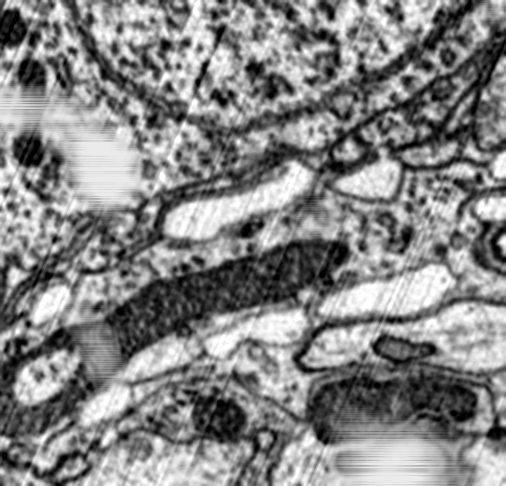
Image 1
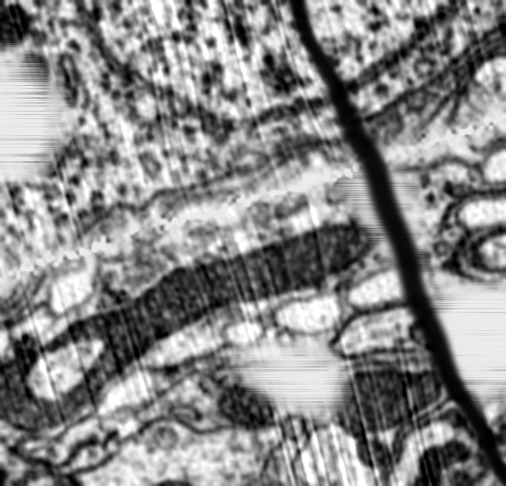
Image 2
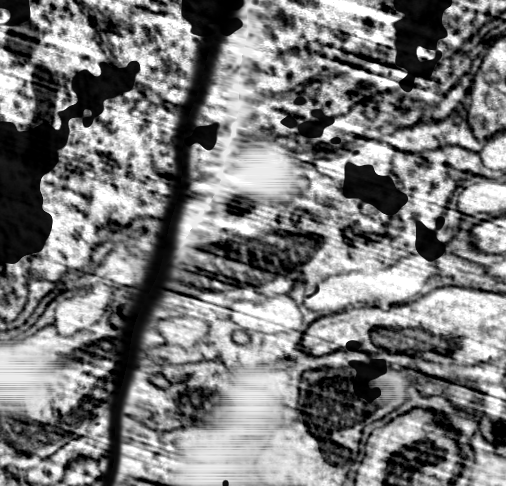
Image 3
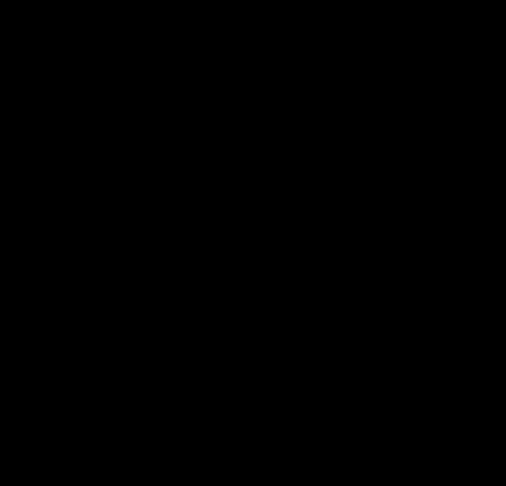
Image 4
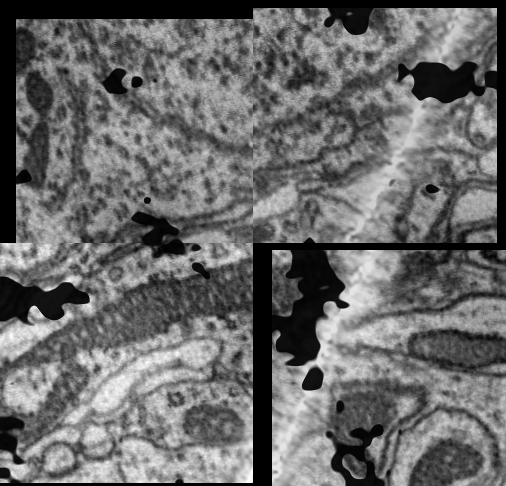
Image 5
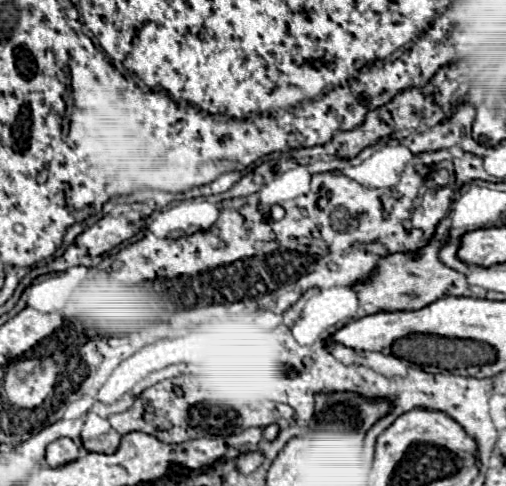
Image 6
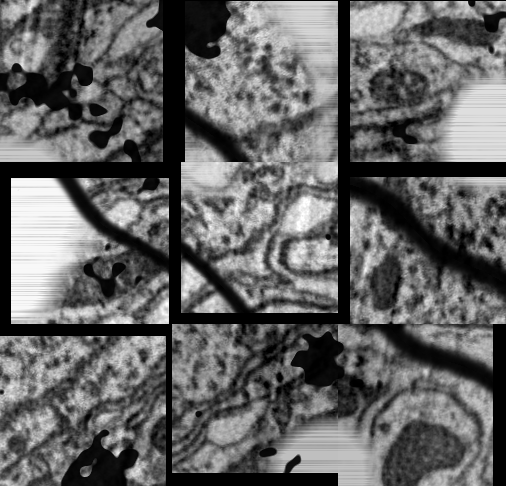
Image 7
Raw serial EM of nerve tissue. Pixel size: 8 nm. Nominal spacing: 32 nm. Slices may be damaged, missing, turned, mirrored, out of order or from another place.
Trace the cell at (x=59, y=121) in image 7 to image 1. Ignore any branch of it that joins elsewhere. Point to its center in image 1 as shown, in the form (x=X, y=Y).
(x=70, y=467)

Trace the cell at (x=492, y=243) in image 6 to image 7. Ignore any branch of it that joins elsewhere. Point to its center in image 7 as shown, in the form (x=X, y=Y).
(x=316, y=255)

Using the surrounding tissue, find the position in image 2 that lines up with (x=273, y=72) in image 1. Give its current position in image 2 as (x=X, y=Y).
(x=284, y=66)

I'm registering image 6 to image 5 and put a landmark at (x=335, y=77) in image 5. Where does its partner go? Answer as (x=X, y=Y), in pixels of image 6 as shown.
(x=348, y=60)

